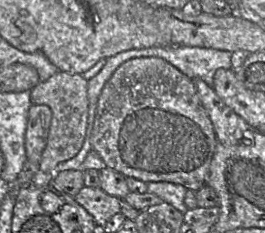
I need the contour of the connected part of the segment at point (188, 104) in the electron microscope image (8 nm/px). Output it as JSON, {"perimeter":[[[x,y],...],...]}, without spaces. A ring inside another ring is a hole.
{"perimeter":[[[141,57],[124,62],[113,73],[101,91],[91,133],[91,148],[100,156],[106,168],[115,170],[126,178],[134,178],[145,183],[170,182],[180,184],[188,190],[197,192],[205,186],[208,186],[209,169],[216,151],[217,143],[213,124],[202,105],[194,80],[162,58]]]}

